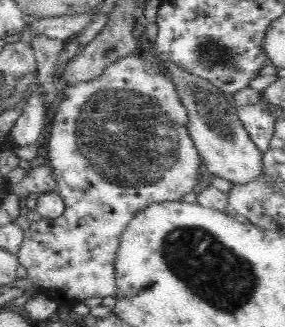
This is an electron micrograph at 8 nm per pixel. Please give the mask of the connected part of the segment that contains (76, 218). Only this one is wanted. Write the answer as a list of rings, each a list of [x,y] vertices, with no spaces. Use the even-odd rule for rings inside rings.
[[[140,52],[129,54],[109,62],[95,77],[90,80],[69,82],[61,93],[61,102],[57,107],[52,119],[52,128],[44,151],[50,160],[50,167],[53,169],[56,189],[64,199],[64,212],[61,217],[45,219],[31,223],[29,229],[24,231],[24,240],[21,249],[16,253],[18,263],[27,270],[27,279],[31,280],[38,287],[38,291],[47,295],[55,301],[59,307],[63,306],[70,310],[76,303],[83,303],[89,297],[114,296],[114,261],[116,258],[118,241],[126,223],[146,205],[151,202],[181,200],[186,194],[193,191],[199,183],[199,169],[202,165],[201,157],[194,148],[193,140],[190,138],[186,128],[186,109],[178,100],[174,91],[172,81],[166,79],[160,71],[160,66],[152,58],[142,55]]]

